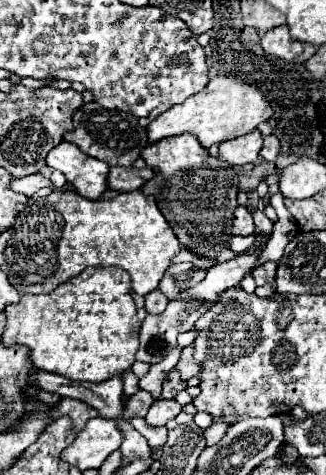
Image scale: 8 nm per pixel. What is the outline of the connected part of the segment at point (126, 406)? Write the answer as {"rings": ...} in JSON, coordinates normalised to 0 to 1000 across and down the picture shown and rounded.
{"rings":[[[423,823],[417,832],[374,844],[374,886],[405,886],[411,878],[442,878],[466,853],[466,836],[448,823]]]}

